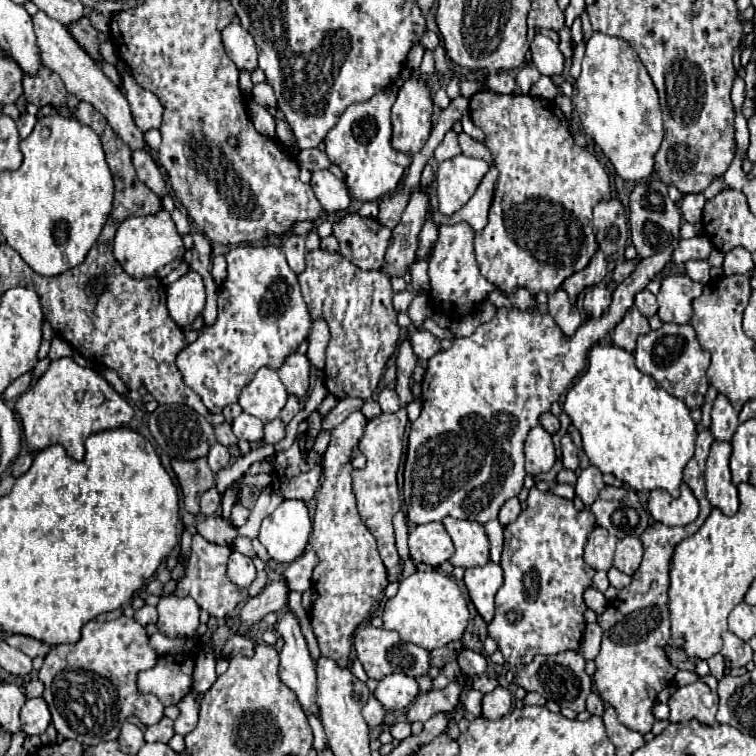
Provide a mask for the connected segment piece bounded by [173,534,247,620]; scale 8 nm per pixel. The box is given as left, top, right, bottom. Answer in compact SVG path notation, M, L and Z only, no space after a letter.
M195 534L193 546L191 546L191 558L189 558L185 576L177 582L173 596L191 596L203 610L209 612L209 616L215 616L219 620L225 618L247 596L245 590L237 588L225 574L229 556L231 556L231 548L225 548L225 546L219 546L219 544L209 544L209 542L203 540L203 536Z

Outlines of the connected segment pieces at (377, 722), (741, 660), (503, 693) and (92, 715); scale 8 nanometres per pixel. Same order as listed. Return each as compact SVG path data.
M369 696L365 708L363 708L363 718L367 722L369 728L377 728L383 726L383 718L385 718L385 710L381 706L381 702L375 696Z
M725 632L723 634L721 654L725 658L727 668L731 668L731 670L747 666L747 662L751 662L751 658L753 658L751 646L745 640L741 640L739 636L735 636L733 632Z
M497 686L493 692L483 696L483 718L487 720L499 720L511 712L513 696L507 688Z
M133 618L87 622L81 638L75 644L55 646L39 670L39 678L45 684L43 698L49 704L57 732L85 746L97 746L117 740L123 722L131 716L145 726L157 724L163 718L163 704L157 696L141 694L135 686L137 672L153 668L155 662L157 654L149 646L149 636Z

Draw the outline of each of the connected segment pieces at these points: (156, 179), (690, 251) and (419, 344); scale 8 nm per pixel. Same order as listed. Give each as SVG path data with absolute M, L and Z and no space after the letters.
M133 152L133 164L135 164L135 170L137 170L137 176L139 180L151 188L159 198L167 196L167 184L165 184L165 178L161 174L161 170L157 168L155 160L147 154L147 152Z
M695 236L689 240L681 240L677 250L673 252L673 262L683 264L689 260L705 260L713 250L713 244L707 236Z
M417 330L415 334L411 334L411 344L413 350L417 354L419 360L429 360L439 352L439 338L435 338L431 332L427 330Z

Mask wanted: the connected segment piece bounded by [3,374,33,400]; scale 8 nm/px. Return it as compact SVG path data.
M23 374L23 376L19 376L19 378L17 378L17 380L13 380L13 382L9 384L9 388L3 392L3 398L5 398L5 400L17 398L19 394L23 394L23 392L29 388L31 380L33 380L33 376L29 376L29 374Z

